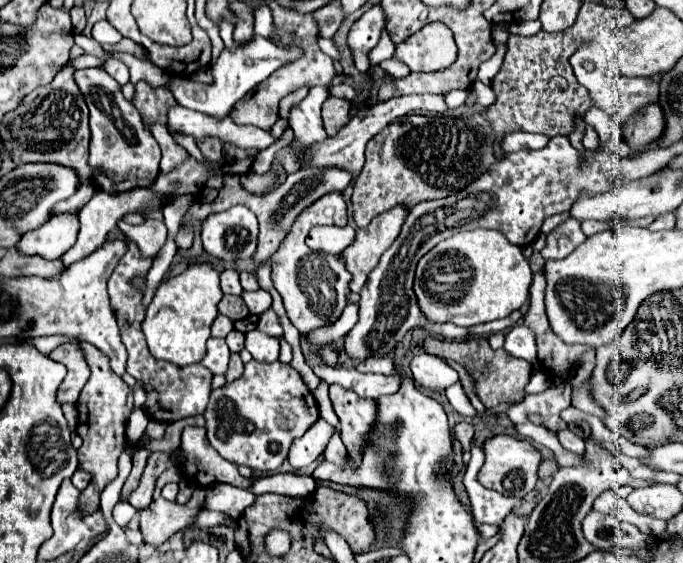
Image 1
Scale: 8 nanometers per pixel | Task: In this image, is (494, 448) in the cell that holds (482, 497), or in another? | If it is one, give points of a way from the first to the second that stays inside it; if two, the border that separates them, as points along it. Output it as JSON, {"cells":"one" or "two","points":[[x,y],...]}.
{"cells":"two","points":[[483,448],[486,460],[482,468],[480,468],[480,472],[478,472],[478,482],[484,488],[495,490],[504,496],[519,498],[522,502]]}

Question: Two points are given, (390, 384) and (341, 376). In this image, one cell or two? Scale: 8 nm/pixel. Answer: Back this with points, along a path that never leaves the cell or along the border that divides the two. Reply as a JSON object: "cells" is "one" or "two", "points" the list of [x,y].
{"cells":"one","points":[[387,388],[368,383]]}

